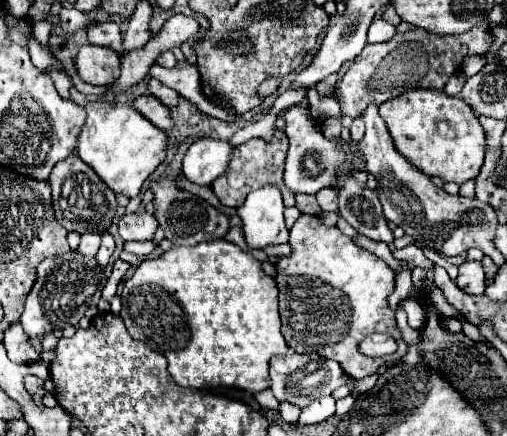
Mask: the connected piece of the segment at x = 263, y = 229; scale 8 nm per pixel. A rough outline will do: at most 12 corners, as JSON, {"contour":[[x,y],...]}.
{"contour":[[253,190],[237,214],[251,248],[289,240],[281,190]]}

